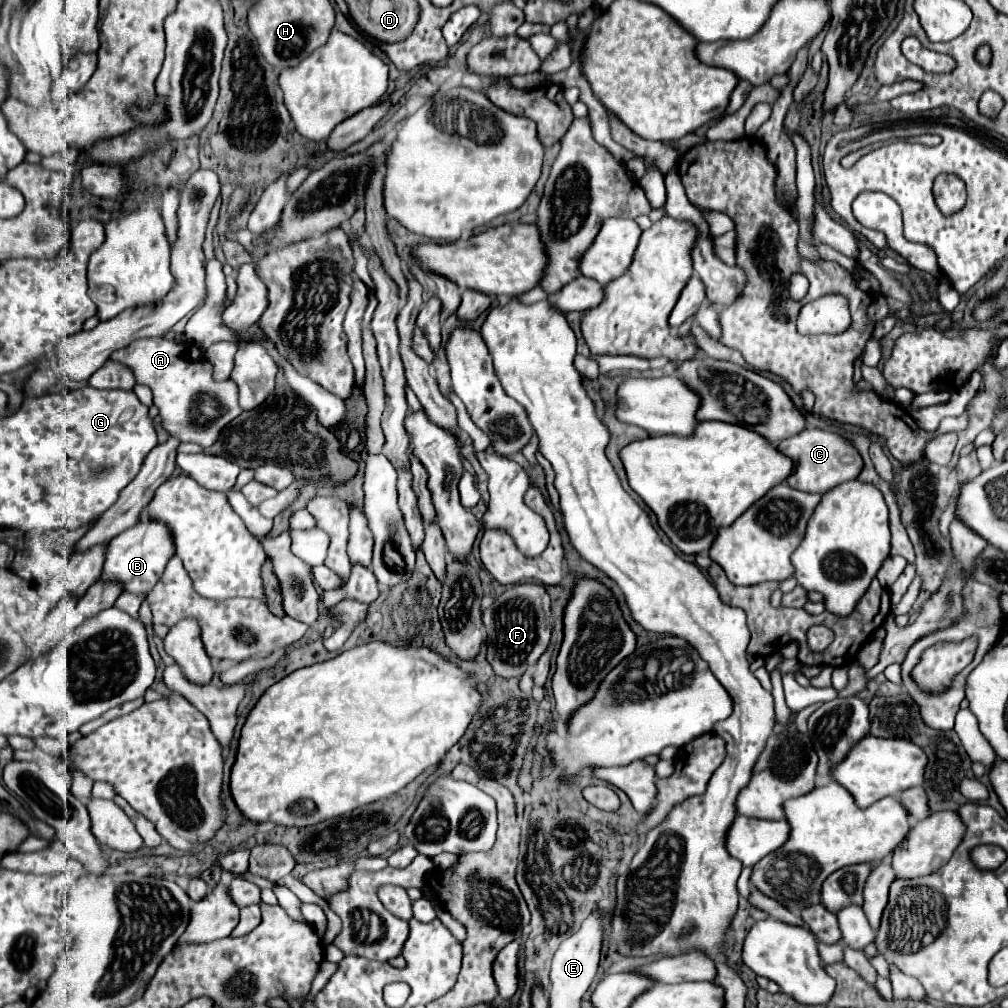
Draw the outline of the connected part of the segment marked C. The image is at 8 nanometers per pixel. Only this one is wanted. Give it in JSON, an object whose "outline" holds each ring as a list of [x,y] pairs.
{"outline":[[[804,428],[796,436],[786,438],[784,442],[778,444],[778,452],[786,454],[788,458],[794,460],[794,470],[786,478],[786,484],[790,488],[796,488],[802,492],[824,494],[826,490],[838,486],[840,482],[858,478],[858,474],[862,470],[862,458],[848,440],[844,440],[838,434],[818,430],[818,428]]]}

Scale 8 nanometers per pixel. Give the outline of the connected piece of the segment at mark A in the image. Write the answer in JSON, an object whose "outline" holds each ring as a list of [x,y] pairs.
{"outline":[[[144,338],[138,342],[132,342],[130,346],[116,350],[112,354],[114,362],[122,362],[124,366],[128,366],[136,378],[138,384],[144,384],[152,390],[153,404],[159,410],[162,426],[164,430],[172,436],[176,436],[180,442],[194,442],[202,448],[212,446],[220,432],[224,430],[226,424],[230,424],[236,416],[240,416],[244,410],[238,404],[238,386],[234,384],[232,378],[228,380],[214,380],[212,376],[212,364],[206,358],[206,350],[198,348],[194,344],[188,342],[172,342],[166,338]]]}

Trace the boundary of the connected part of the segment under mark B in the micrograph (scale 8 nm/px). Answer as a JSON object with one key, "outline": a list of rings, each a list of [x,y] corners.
{"outline":[[[154,518],[140,520],[134,526],[130,526],[130,530],[124,530],[122,534],[118,534],[118,538],[110,540],[102,578],[120,580],[124,584],[124,590],[148,594],[150,586],[154,586],[154,582],[158,582],[158,578],[162,576],[166,562],[176,554],[174,548],[174,536],[164,522]]]}

